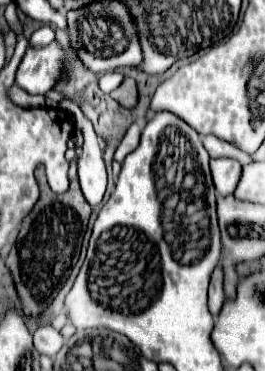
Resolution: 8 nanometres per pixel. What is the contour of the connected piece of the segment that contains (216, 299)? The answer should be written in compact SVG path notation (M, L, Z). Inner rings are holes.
M218 265L212 273L210 289L208 289L208 309L210 309L212 317L218 317L224 301L226 301L226 297L224 297L224 291L222 291L222 269Z

